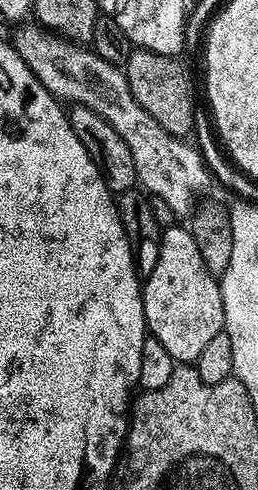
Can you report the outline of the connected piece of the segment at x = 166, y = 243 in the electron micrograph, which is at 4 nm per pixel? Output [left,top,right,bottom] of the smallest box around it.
[141,226,225,364]

